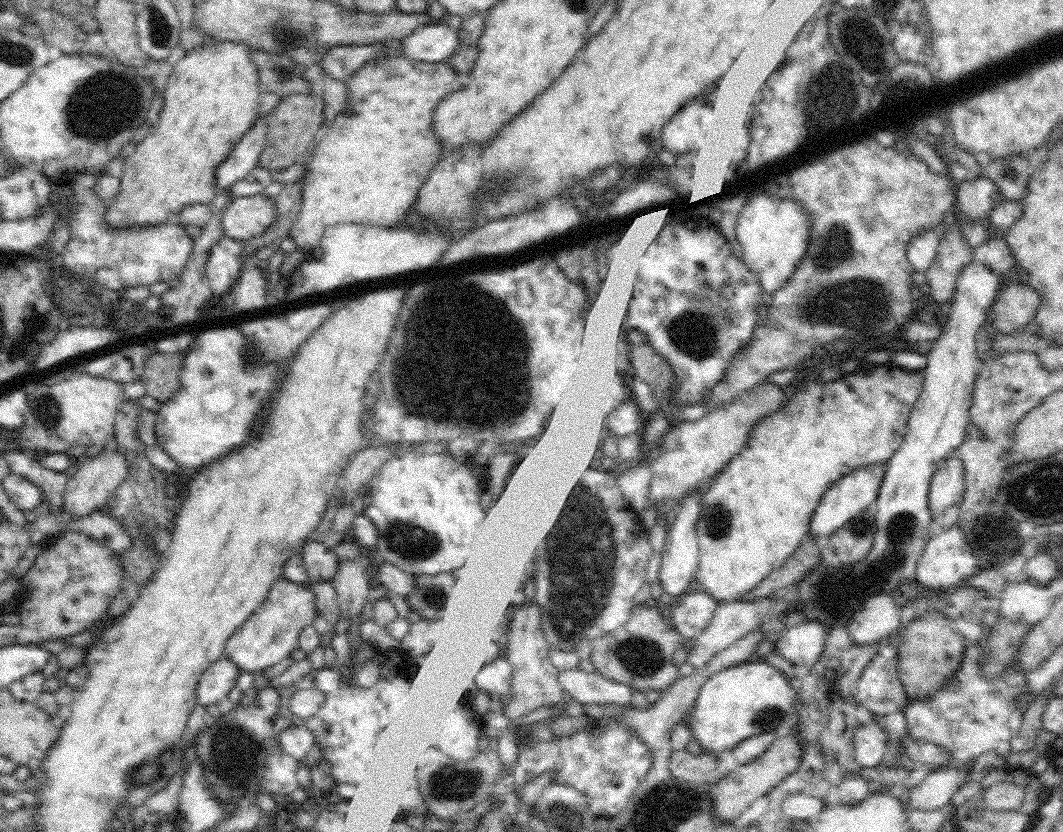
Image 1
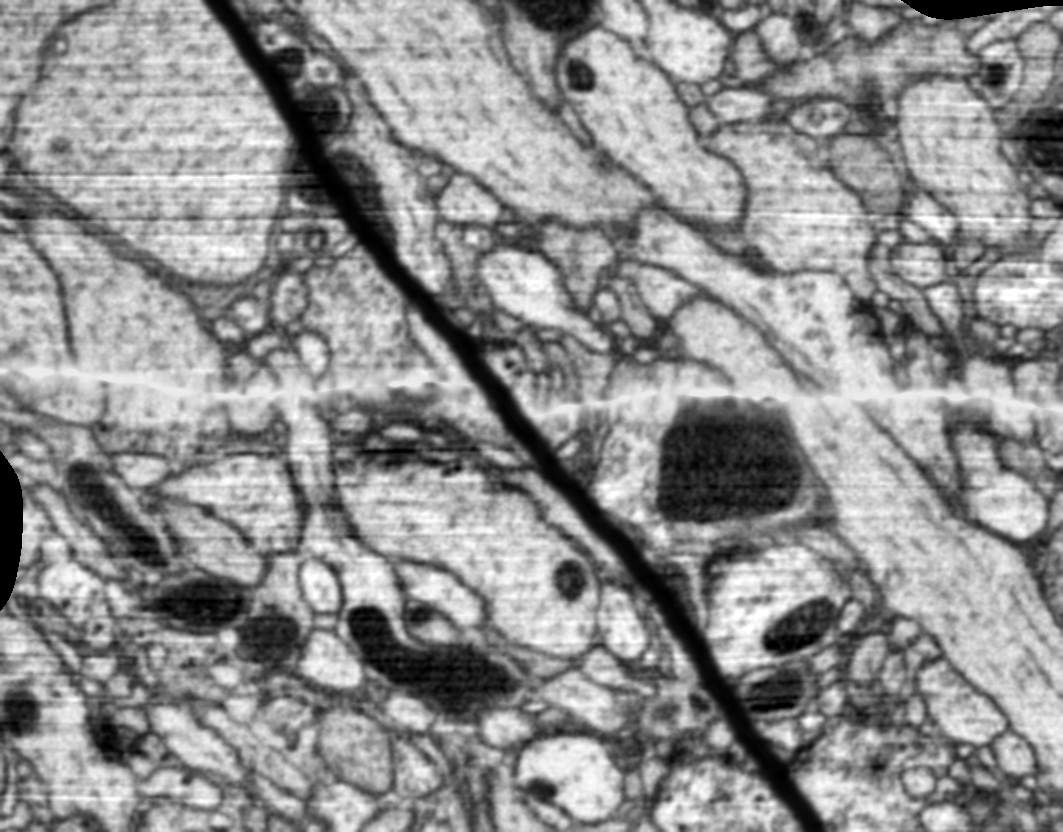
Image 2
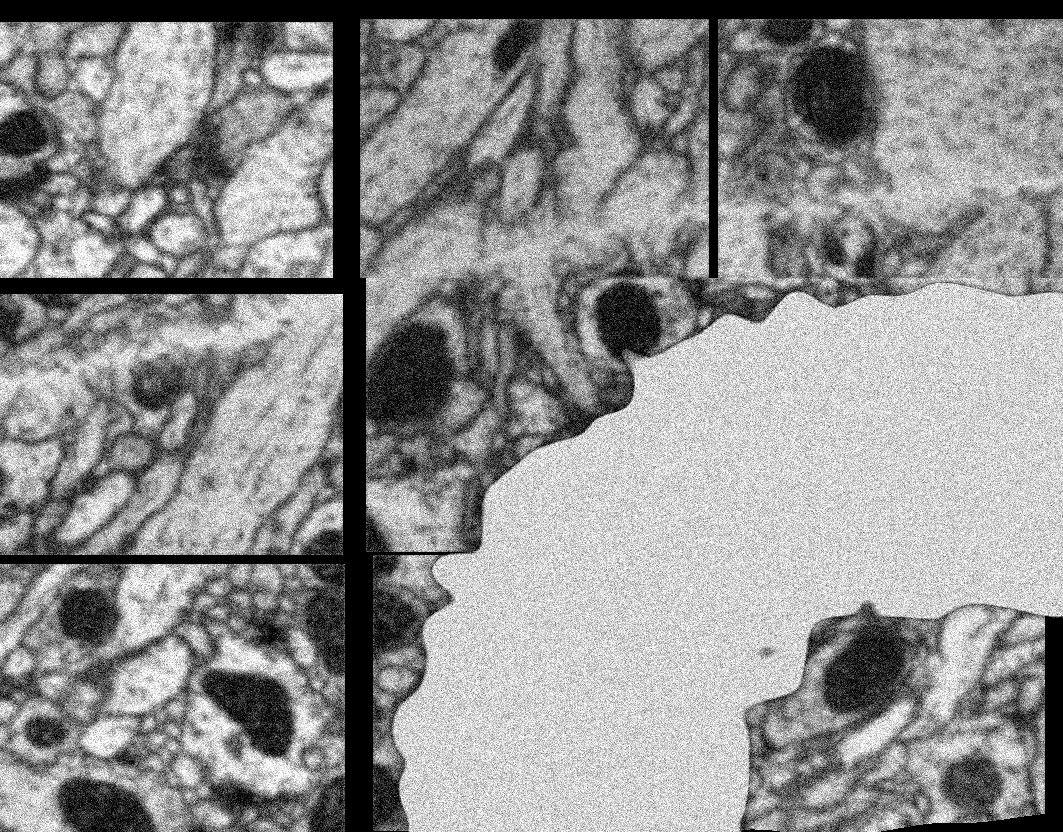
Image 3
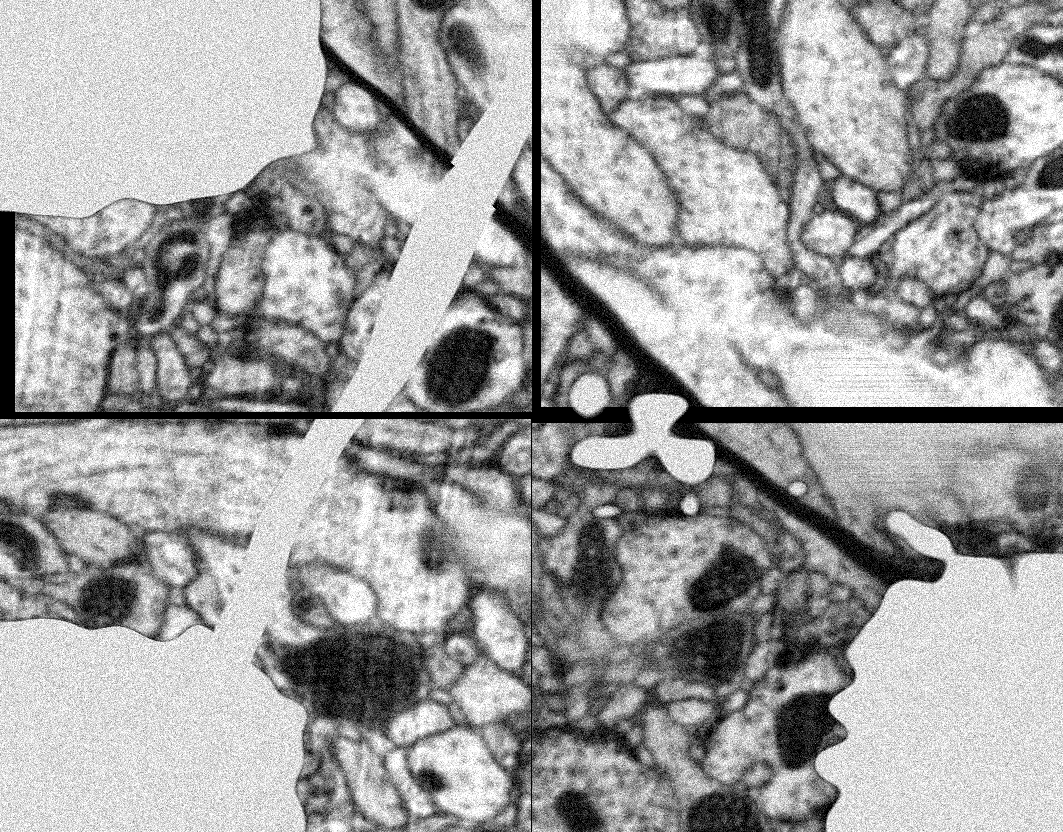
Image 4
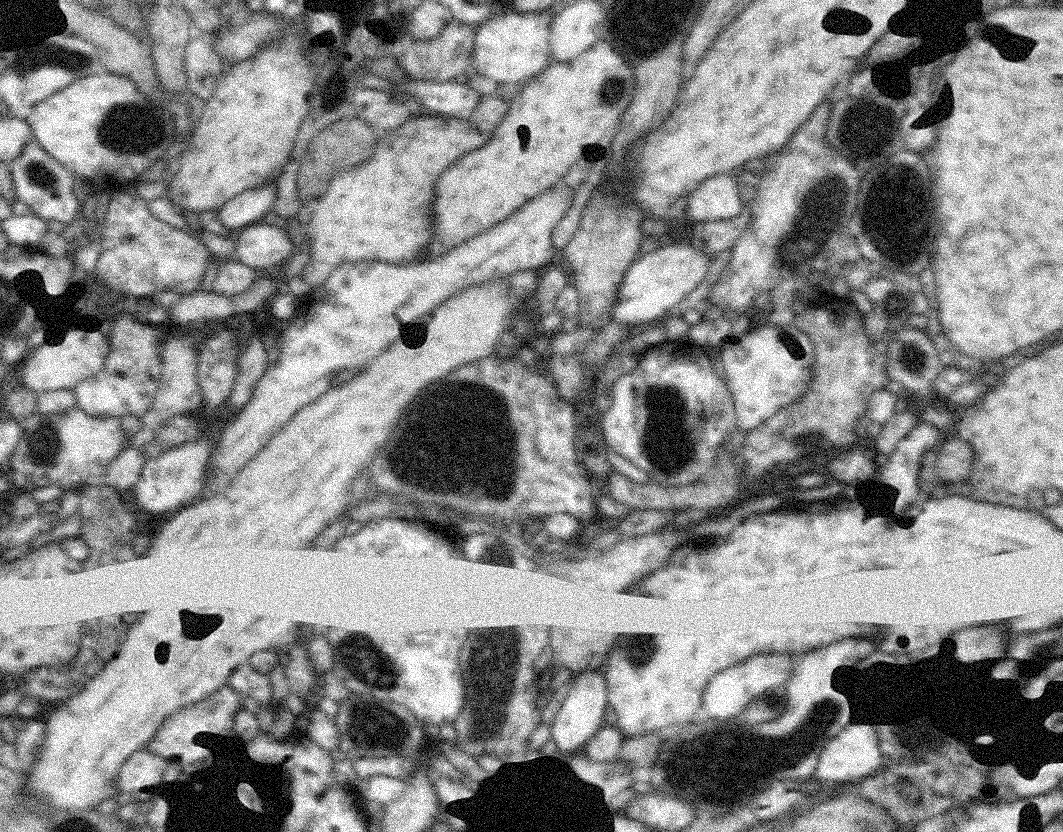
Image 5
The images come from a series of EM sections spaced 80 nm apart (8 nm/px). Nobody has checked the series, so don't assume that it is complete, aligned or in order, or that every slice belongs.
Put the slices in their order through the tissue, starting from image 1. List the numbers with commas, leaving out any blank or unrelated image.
1, 2, 5, 4, 3

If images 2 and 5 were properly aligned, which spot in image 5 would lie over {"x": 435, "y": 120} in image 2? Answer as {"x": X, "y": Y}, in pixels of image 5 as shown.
{"x": 753, "y": 134}

